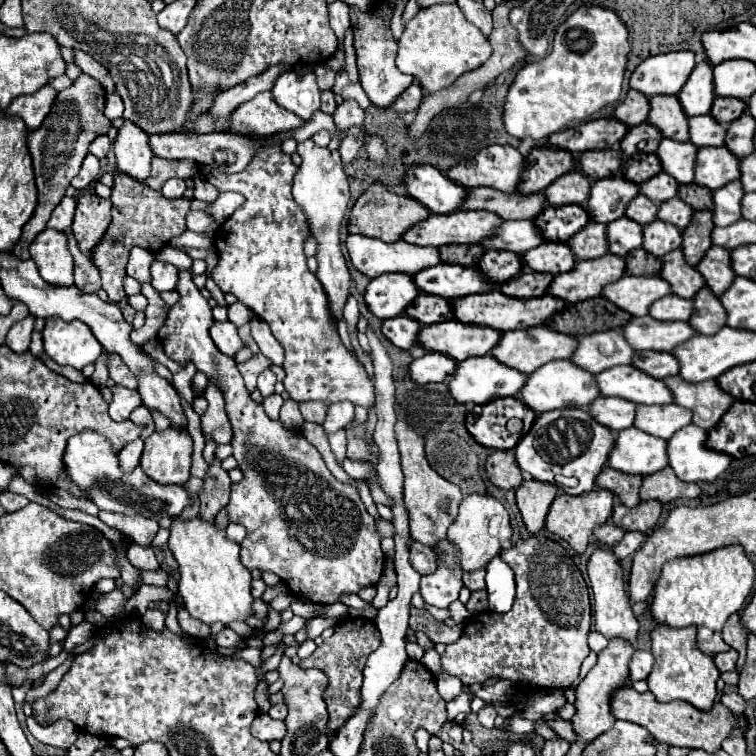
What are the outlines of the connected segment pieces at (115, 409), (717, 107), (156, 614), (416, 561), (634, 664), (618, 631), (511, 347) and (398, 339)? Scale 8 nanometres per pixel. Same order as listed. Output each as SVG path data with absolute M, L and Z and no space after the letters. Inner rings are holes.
M113 386L113 402L111 402L111 418L115 422L129 420L129 414L141 404L141 396L135 390L125 390L123 386Z
M715 98L711 106L711 116L721 124L731 124L745 112L745 102L735 98Z
M151 608L151 610L147 610L147 612L143 614L141 620L145 622L145 626L149 626L149 628L153 628L153 630L161 630L161 628L165 628L165 614L163 614L159 608Z
M413 542L410 548L410 562L411 566L421 575L433 573L436 568L436 556L433 556L433 550L425 544Z
M637 650L637 654L633 654L629 662L629 680L631 682L645 680L651 672L651 666L653 666L653 654Z
M595 548L595 552L591 554L589 562L587 562L587 574L589 574L589 584L593 590L593 622L595 622L595 630L599 634L603 634L607 640L613 638L623 638L629 644L637 644L637 618L631 612L631 602L625 590L625 582L623 582L623 568L619 566L617 558L613 556L611 550L601 550Z
M535 326L535 328L525 328L525 330L503 332L497 346L491 350L491 354L501 364L515 368L521 374L531 374L533 370L541 368L543 364L547 364L551 360L569 358L575 348L577 348L577 338L569 338L567 334L557 334L553 330L545 330L545 326Z
M397 316L397 318L387 318L381 324L383 336L395 344L397 348L409 350L411 346L417 344L417 330L421 328L419 322L413 322L407 316Z

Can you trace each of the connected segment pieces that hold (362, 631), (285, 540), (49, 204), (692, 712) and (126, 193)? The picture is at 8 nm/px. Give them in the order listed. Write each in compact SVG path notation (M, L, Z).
M345 618L343 622L339 622L335 626L335 634L331 638L327 638L309 658L299 662L301 668L317 668L329 678L329 684L323 692L323 700L325 700L327 712L329 712L329 720L327 720L327 728L325 728L327 736L335 734L361 706L363 666L365 666L367 656L371 652L375 652L379 648L379 644L381 644L381 638L379 638L379 630L373 620Z
M189 270L179 272L177 292L181 294L181 300L169 310L165 326L159 330L157 338L171 360L181 366L193 362L195 368L213 380L223 392L225 412L233 426L233 458L243 472L243 480L231 486L231 500L227 504L229 520L247 528L247 536L241 542L241 562L249 570L277 574L293 596L313 604L335 604L341 592L359 592L365 586L375 586L383 574L385 556L381 550L381 534L377 532L375 520L367 514L359 498L359 490L349 482L339 482L327 470L317 448L307 442L299 430L289 430L279 420L271 420L263 406L251 400L235 360L221 354L209 336L209 328L213 326L211 306L193 284Z
M79 76L71 88L57 94L57 100L53 104L53 110L47 114L43 124L29 132L29 152L33 158L33 170L39 190L39 204L31 216L31 220L23 226L21 240L15 244L13 254L21 260L29 258L29 244L33 238L47 228L47 220L53 212L53 208L61 202L65 196L65 190L69 182L77 176L83 158L87 156L89 144L101 136L107 134L111 128L111 122L103 116L105 108L105 92L101 90L99 82L93 82L89 76Z
M621 686L611 694L611 714L617 720L629 720L635 722L639 726L645 726L657 740L667 742L671 746L687 746L687 748L701 748L707 752L717 752L721 748L721 742L733 732L733 728L747 728L747 720L745 718L733 718L733 714L729 714L729 710L717 702L713 706L713 710L709 712L701 712L681 700L673 700L673 702L657 702L655 696L651 692L643 692L639 694L637 690L633 690L631 686Z
M115 172L115 184L113 184L113 194L111 194L111 224L99 244L91 252L91 262L99 268L99 276L103 280L103 290L112 303L119 303L126 297L123 282L125 280L125 266L131 248L139 246L149 252L159 252L163 246L169 244L171 238L181 236L187 226L185 226L185 216L189 212L189 200L179 198L179 200L169 200L161 196L159 192L151 190L145 184L133 182L127 174Z

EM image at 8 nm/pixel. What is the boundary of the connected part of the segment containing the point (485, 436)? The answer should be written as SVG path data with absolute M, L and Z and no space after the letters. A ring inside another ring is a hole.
M499 398L487 402L485 406L473 406L465 416L465 428L475 438L475 442L485 448L511 450L521 440L525 430L529 430L533 420L533 410L525 410L517 398ZM509 418L523 420L523 432L509 432L505 426Z

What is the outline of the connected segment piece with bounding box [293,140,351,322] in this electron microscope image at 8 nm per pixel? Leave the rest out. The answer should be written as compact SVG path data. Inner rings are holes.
M305 140L297 146L297 154L301 156L303 164L299 166L299 172L295 174L293 196L297 204L305 210L311 232L319 244L317 278L323 284L323 290L329 298L329 312L333 314L333 320L339 322L343 318L345 302L351 294L351 276L349 276L341 246L339 246L339 226L341 226L341 220L345 216L347 202L349 202L349 184L347 184L347 176L343 172L341 156L337 150L319 148L313 140Z

